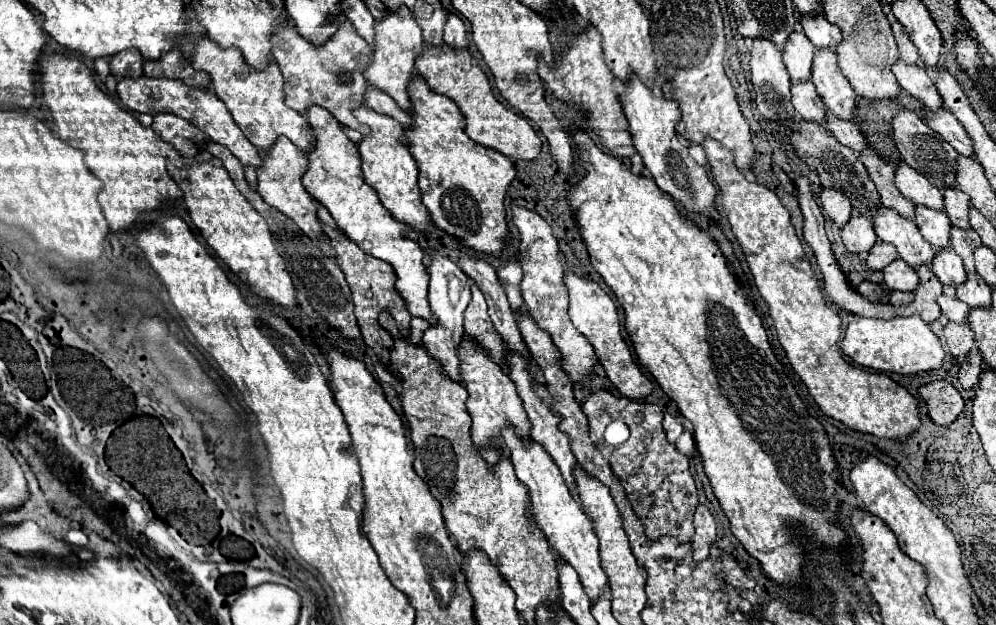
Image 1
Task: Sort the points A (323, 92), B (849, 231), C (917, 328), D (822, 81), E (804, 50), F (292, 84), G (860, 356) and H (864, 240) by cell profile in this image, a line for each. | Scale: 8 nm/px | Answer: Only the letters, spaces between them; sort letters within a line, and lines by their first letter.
A F
B H
C G
D
E

